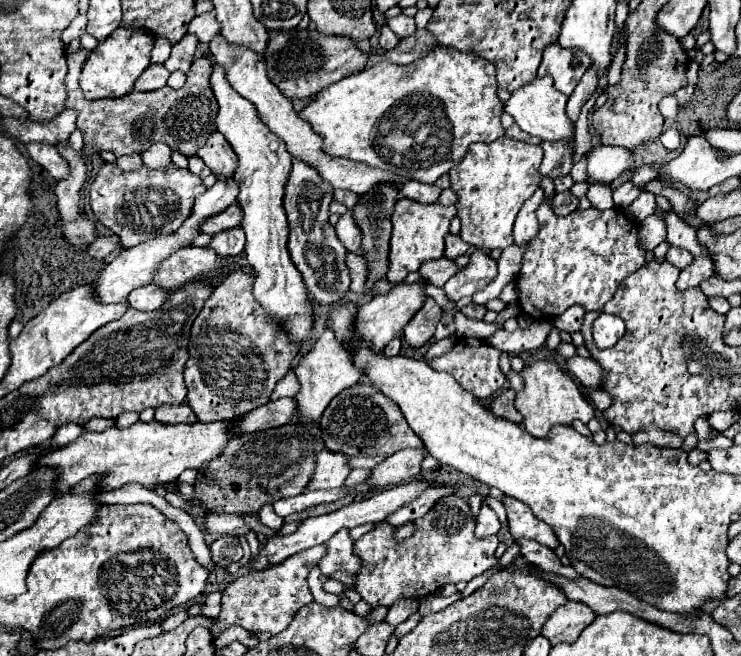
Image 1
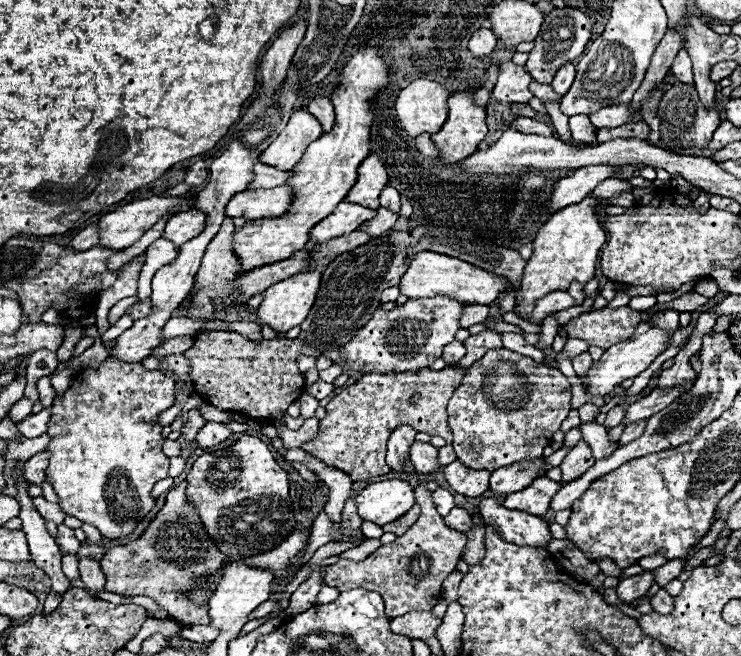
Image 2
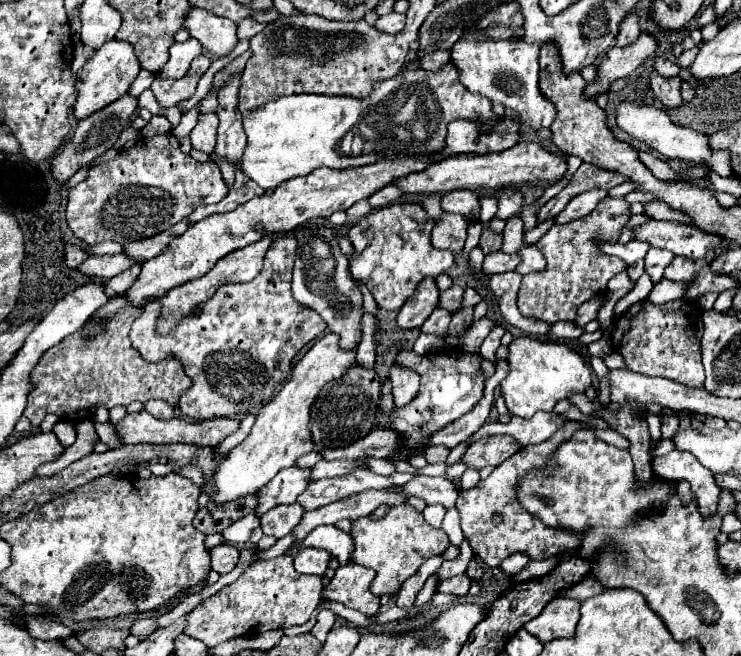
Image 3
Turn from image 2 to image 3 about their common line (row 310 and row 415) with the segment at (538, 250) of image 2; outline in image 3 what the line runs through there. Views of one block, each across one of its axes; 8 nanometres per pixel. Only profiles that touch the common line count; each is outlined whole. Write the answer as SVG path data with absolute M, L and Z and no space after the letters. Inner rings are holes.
M520 336L508 346L508 376L500 382L502 398L514 416L530 418L534 412L552 412L554 404L570 392L584 392L592 384L592 370L584 358L566 344L542 342L536 338Z

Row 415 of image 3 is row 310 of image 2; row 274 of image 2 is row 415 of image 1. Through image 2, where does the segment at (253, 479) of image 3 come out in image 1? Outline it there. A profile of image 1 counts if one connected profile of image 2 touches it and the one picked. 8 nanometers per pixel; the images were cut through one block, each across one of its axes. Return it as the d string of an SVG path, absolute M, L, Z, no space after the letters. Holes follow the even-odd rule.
M326 330L310 348L310 352L306 352L306 356L300 358L300 362L294 368L294 374L300 382L300 392L294 396L296 400L296 422L316 422L324 408L328 406L328 402L344 388L354 386L362 372L354 366L354 356L352 350L340 342L336 338L336 334L332 330Z

